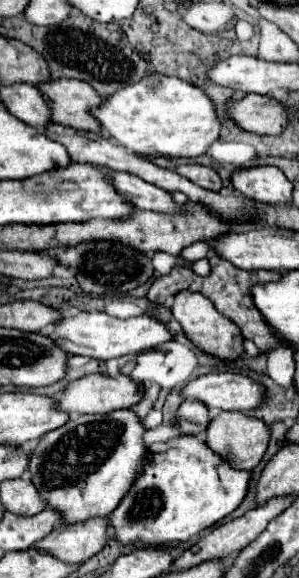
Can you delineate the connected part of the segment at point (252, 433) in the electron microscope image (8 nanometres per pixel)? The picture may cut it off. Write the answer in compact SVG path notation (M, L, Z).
M220 412L210 420L204 440L208 448L222 456L234 470L252 470L262 460L268 446L268 438L270 438L268 426L262 420L250 418L240 412Z

